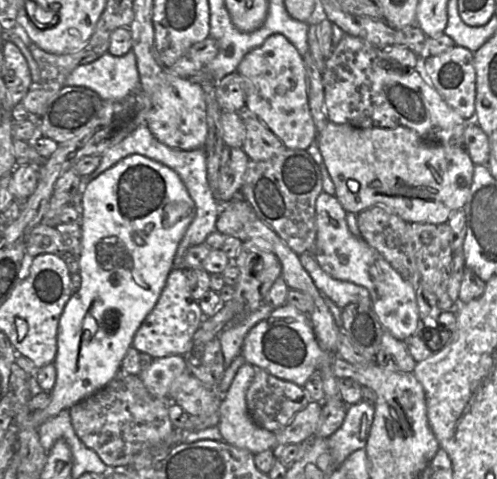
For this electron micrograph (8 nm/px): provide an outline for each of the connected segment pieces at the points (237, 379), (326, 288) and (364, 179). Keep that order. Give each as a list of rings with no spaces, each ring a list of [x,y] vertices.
[[[245,363],[238,369],[231,382],[231,385],[221,399],[218,410],[219,422],[217,427],[221,433],[222,440],[228,444],[240,449],[248,450],[253,454],[257,454],[266,450],[273,450],[276,458],[279,447],[277,444],[275,432],[269,431],[257,425],[250,417],[247,409],[246,392],[253,380],[254,374],[254,366],[248,363]]]
[[[311,252],[302,253],[299,260],[321,294],[341,310],[349,303],[371,306],[370,293],[365,287],[331,277],[319,266]]]
[[[328,122],[325,128],[317,136],[317,144],[320,149],[323,162],[330,178],[335,186],[335,197],[346,212],[358,214],[373,206],[381,206],[398,215],[407,223],[431,223],[442,224],[459,209],[462,209],[468,198],[473,180],[474,164],[464,147],[444,146],[438,143],[428,142],[422,139],[416,132],[405,127],[396,128],[357,128],[350,125]]]

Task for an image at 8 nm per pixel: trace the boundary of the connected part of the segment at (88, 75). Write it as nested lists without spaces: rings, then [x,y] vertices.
[[[132,49],[123,56],[106,52],[95,61],[75,68],[65,85],[87,87],[104,101],[119,101],[140,87],[135,55]]]

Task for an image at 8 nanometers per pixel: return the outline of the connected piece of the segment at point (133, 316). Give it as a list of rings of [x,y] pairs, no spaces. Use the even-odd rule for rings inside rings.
[[[132,154],[123,158],[88,183],[81,195],[81,219],[79,222],[82,230],[82,251],[79,256],[78,271],[81,277],[81,286],[77,292],[71,295],[60,316],[57,331],[57,352],[53,362],[56,369],[56,382],[50,392],[51,400],[49,404],[45,408],[31,412],[32,427],[38,429],[46,420],[54,417],[60,411],[69,410],[74,404],[96,393],[105,387],[120,370],[121,362],[128,348],[132,345],[136,331],[152,311],[161,295],[167,277],[173,269],[173,261],[178,245],[193,221],[195,214],[195,204],[178,174],[169,167],[140,154]]]

